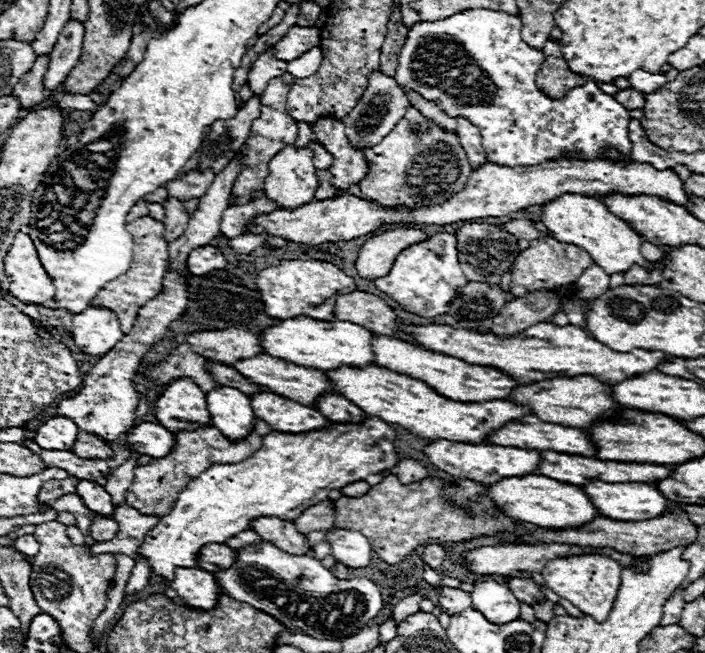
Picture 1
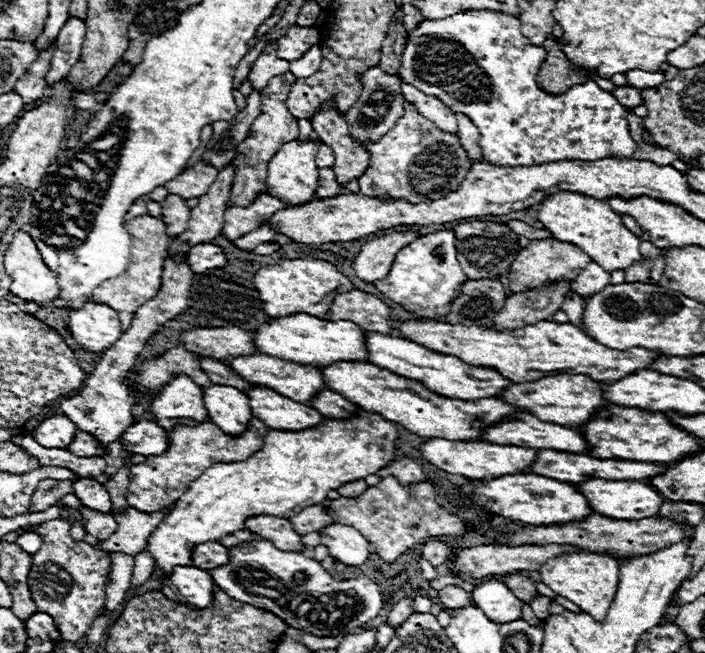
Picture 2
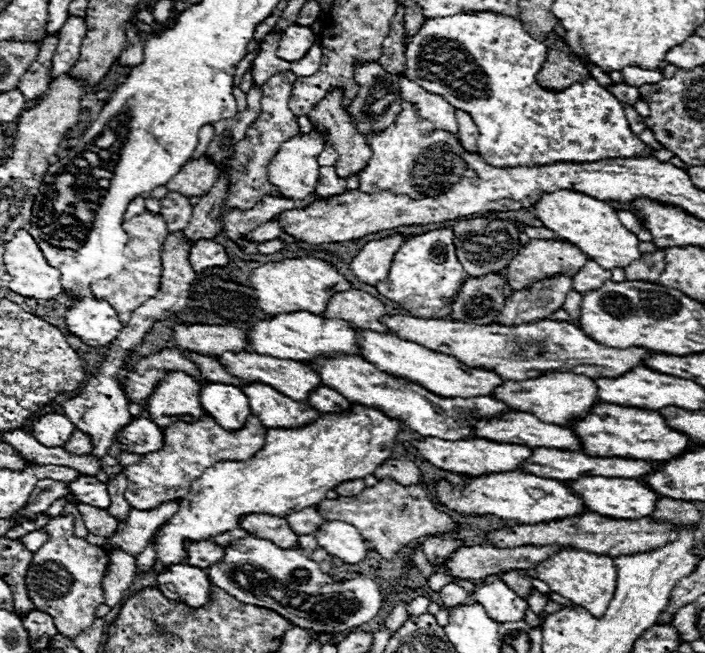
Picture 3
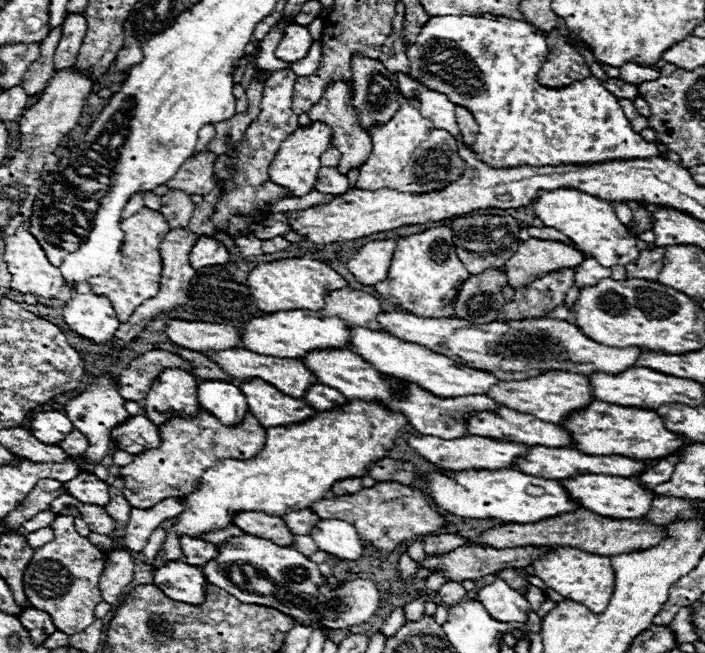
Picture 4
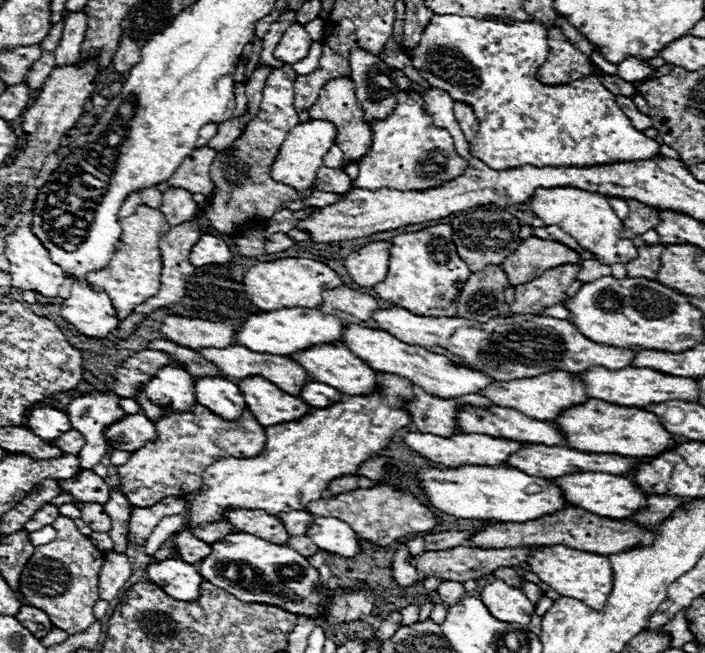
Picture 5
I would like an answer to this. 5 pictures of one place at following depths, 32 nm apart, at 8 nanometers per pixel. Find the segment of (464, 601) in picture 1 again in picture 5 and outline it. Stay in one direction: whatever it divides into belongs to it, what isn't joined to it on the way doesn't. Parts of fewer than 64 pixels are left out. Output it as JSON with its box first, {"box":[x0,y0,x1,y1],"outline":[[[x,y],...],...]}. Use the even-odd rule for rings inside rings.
{"box":[436,580,466,604],"outline":[[[450,580],[440,582],[438,588],[436,588],[436,592],[442,598],[442,602],[446,602],[446,604],[456,604],[466,594],[466,590],[464,590],[464,586],[460,582],[450,582]]]}

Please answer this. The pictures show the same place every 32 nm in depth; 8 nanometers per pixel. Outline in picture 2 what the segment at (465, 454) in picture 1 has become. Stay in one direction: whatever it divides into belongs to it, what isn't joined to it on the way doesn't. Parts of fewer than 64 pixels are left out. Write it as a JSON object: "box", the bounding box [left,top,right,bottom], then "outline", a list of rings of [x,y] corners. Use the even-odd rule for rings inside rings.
{"box":[420,438,536,480],"outline":[[[428,438],[420,446],[420,454],[434,464],[436,468],[458,474],[470,480],[484,480],[496,478],[500,474],[514,474],[514,472],[528,472],[528,464],[534,462],[536,450],[522,448],[522,446],[508,446],[508,444],[492,444],[486,440],[442,440],[442,438]]]}

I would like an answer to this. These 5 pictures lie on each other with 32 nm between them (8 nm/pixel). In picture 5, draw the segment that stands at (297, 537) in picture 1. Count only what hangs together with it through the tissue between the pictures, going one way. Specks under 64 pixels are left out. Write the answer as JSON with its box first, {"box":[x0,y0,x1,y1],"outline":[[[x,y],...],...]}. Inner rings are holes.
{"box":[224,508,288,544],"outline":[[[226,508],[224,518],[236,530],[244,530],[246,534],[256,534],[258,538],[264,538],[268,542],[284,544],[288,540],[288,532],[284,530],[284,524],[278,518],[266,514],[264,510]]]}

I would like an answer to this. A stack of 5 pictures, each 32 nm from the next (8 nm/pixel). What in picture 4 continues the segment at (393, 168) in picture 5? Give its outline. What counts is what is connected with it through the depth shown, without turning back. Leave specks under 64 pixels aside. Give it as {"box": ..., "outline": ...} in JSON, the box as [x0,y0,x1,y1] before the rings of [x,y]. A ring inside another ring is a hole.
{"box":[356,94,466,192],"outline":[[[400,94],[400,108],[384,126],[372,126],[372,152],[360,166],[356,188],[362,190],[400,190],[400,192],[428,192],[440,190],[446,182],[454,182],[466,170],[466,162],[458,156],[456,140],[450,132],[434,128],[430,118],[420,114],[420,100],[410,100]]]}

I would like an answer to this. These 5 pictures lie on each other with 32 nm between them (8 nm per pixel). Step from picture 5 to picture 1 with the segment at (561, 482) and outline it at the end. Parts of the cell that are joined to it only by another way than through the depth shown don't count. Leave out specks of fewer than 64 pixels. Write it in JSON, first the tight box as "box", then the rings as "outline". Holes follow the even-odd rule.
{"box":[582,480,668,522],"outline":[[[592,480],[582,486],[596,510],[612,520],[640,522],[662,516],[668,500],[644,482],[602,482]]]}

